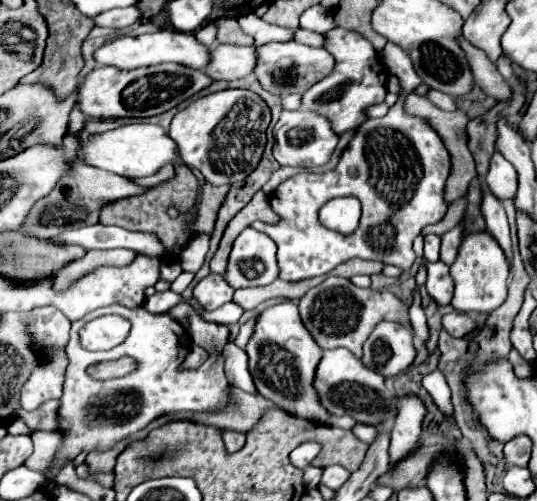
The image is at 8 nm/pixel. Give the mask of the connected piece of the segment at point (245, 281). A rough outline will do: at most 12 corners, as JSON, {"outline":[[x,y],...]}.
{"outline":[[244,229],[230,251],[230,287],[268,285],[278,277],[276,245]]}

